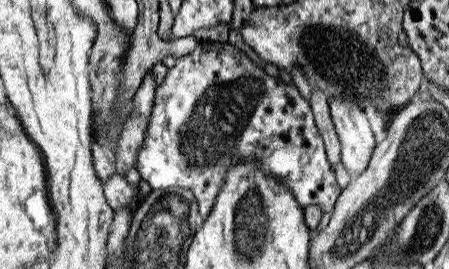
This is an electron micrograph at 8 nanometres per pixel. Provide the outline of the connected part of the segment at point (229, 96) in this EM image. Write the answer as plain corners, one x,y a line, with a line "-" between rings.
228,41
198,42
188,55
177,58
174,67
169,68
157,87
145,142
138,151
136,170
143,182
154,191
174,186
189,189
198,202
194,213
200,214
203,221
216,202
224,175
230,166
242,164
252,156
260,162
264,174
270,174
289,187
300,208
317,206
324,213
334,211
342,189
336,181
332,166
326,160
324,139
314,123
312,108
295,84
288,86
282,74
279,78
268,76
266,70
256,66
242,50

